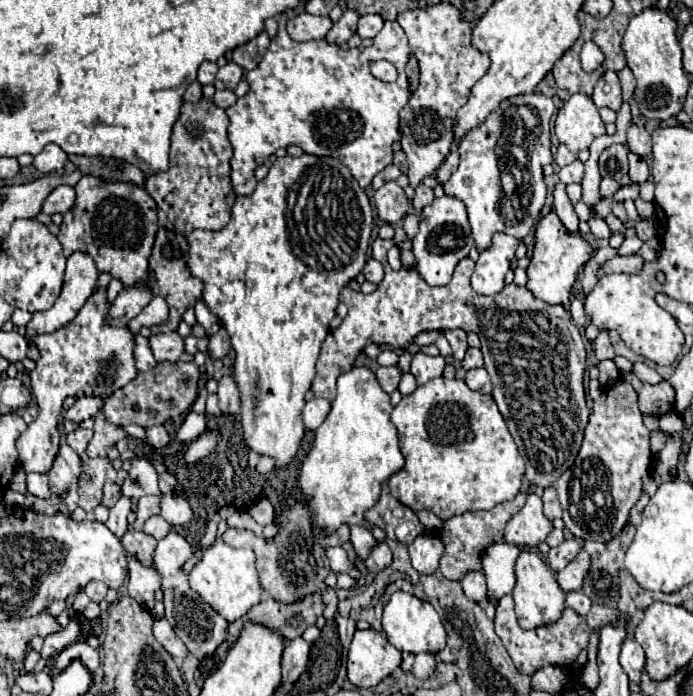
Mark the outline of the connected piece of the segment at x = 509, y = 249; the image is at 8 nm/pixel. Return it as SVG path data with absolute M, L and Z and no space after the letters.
M497 232L491 240L491 246L479 254L475 272L471 276L471 286L477 294L497 294L505 286L505 274L509 270L511 260L515 258L517 240L509 234Z

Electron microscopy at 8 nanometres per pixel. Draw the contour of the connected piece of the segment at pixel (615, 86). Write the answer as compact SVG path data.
M605 70L599 78L599 82L595 84L595 92L593 92L593 102L597 108L607 106L611 110L619 110L621 108L621 84L615 72Z

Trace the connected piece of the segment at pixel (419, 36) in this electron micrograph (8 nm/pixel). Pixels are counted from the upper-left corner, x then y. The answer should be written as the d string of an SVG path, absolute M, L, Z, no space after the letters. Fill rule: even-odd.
M435 4L435 6L423 8L423 10L409 10L409 12L399 14L397 22L405 30L405 34L409 38L411 52L417 56L419 68L421 68L419 86L411 94L407 106L399 112L399 116L401 116L401 146L403 146L403 152L409 162L407 176L409 176L409 184L413 188L417 188L423 182L423 178L435 174L435 170L443 164L445 156L451 152L455 112L467 102L467 96L469 96L473 84L487 72L489 58L471 46L471 26L461 20L459 10L451 4Z

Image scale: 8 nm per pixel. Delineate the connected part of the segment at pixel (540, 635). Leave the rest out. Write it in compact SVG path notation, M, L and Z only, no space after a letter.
M507 594L497 602L497 612L495 612L495 632L501 638L505 650L509 652L515 668L523 674L533 674L543 666L559 666L559 668L569 668L579 652L587 648L589 644L589 626L583 616L577 612L571 612L571 608L563 610L563 616L547 626L535 628L535 630L523 630L517 624L515 612L513 612L513 596Z

